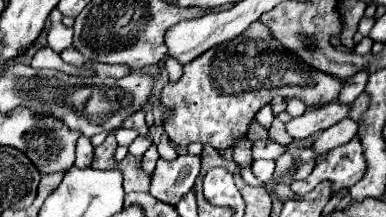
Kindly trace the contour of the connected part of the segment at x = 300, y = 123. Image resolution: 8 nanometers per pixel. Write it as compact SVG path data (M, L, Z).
M334 101L334 103L322 105L320 109L306 109L304 115L300 115L296 119L290 119L286 123L286 131L294 139L306 139L306 137L310 137L318 131L324 131L330 125L346 119L348 113L350 113L350 107L352 107L350 103L346 105L346 103Z

